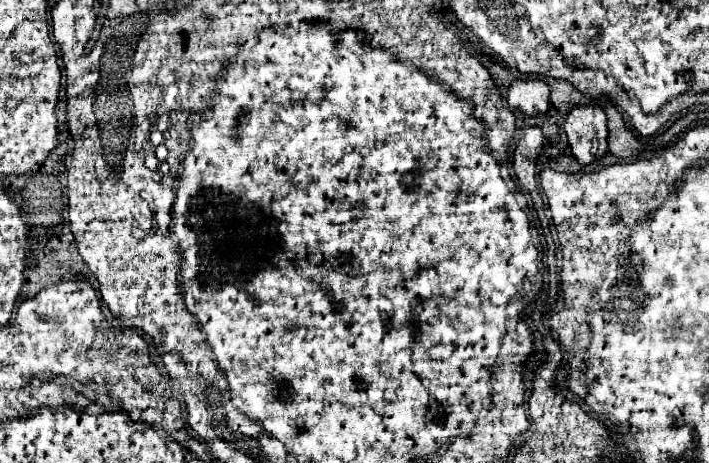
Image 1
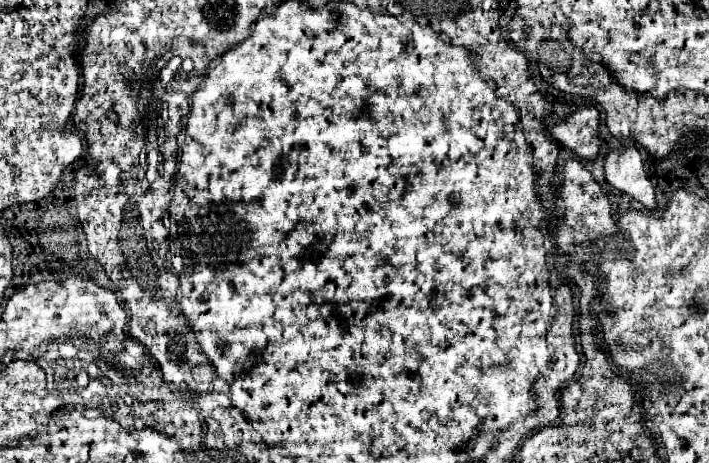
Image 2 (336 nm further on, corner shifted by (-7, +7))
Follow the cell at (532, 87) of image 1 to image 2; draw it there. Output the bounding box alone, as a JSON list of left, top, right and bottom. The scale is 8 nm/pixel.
[550,106,600,162]

